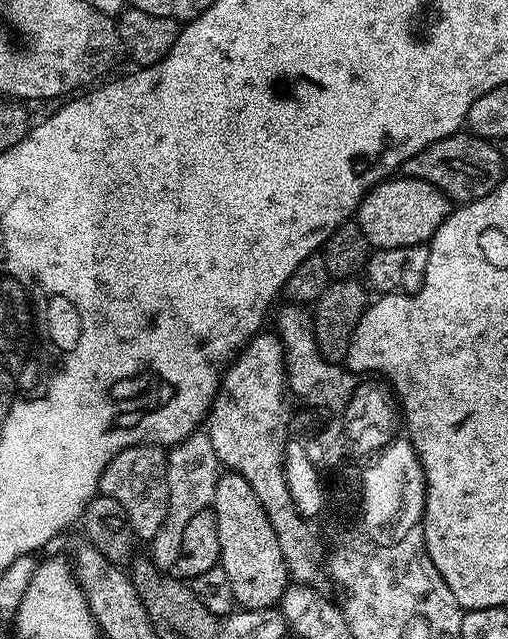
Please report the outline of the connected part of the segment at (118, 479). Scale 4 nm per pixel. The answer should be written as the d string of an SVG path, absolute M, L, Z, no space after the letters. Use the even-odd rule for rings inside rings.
M133 445L120 451L120 455L108 463L102 476L101 496L116 499L116 503L124 507L135 538L142 543L153 539L156 531L160 531L160 523L164 523L164 515L168 515L166 454L167 450L161 445Z

